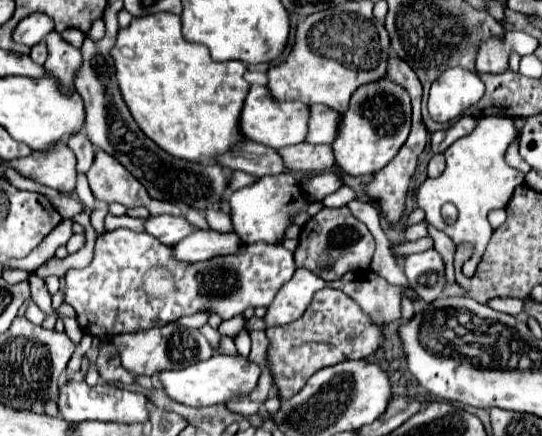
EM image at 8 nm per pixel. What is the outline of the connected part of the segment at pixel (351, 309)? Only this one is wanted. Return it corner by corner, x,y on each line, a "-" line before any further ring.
321,289
311,301
311,309
295,323
267,329
267,367
273,377
273,385
281,401
297,395
307,379
327,365
335,365
345,359
365,359
379,347
379,329
367,321
355,303
339,289

